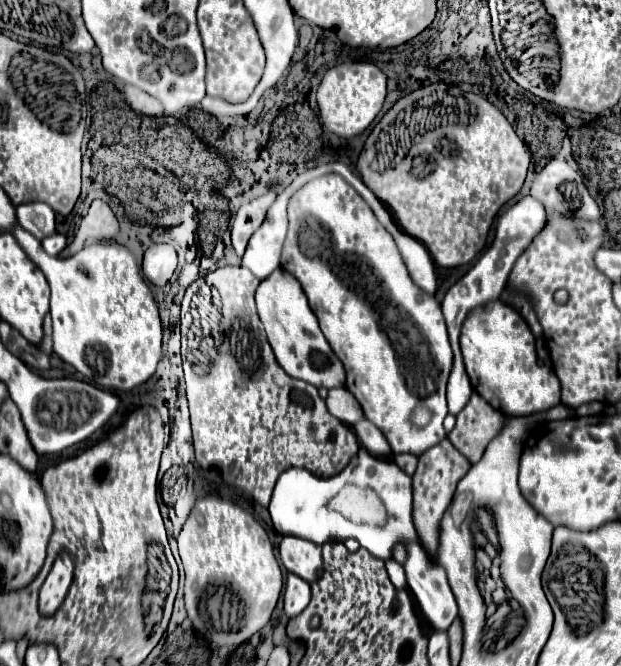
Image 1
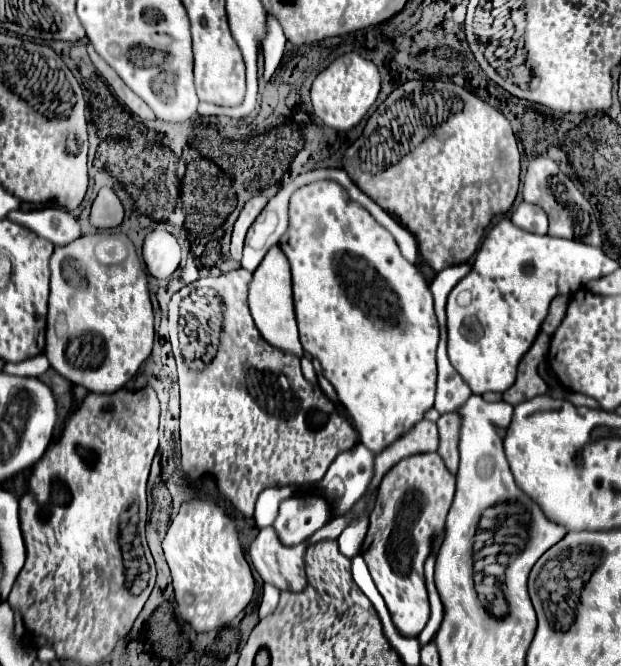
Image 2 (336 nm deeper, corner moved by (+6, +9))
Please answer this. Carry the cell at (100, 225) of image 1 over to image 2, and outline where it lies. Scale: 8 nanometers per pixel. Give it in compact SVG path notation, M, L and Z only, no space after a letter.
M103 187L93 201L89 219L91 219L91 225L97 229L111 229L111 227L121 225L123 205L121 205L119 197L111 189Z

